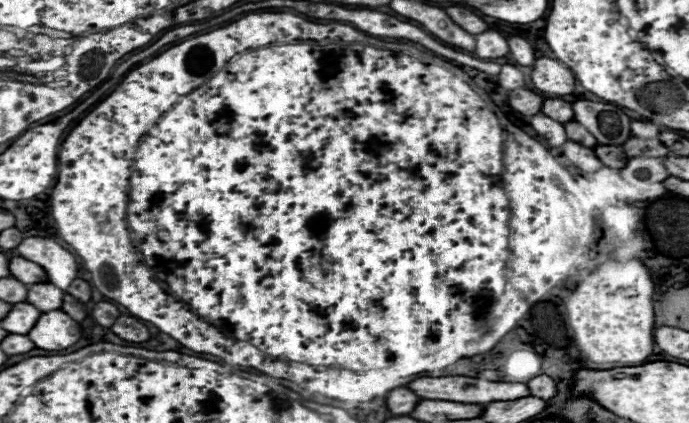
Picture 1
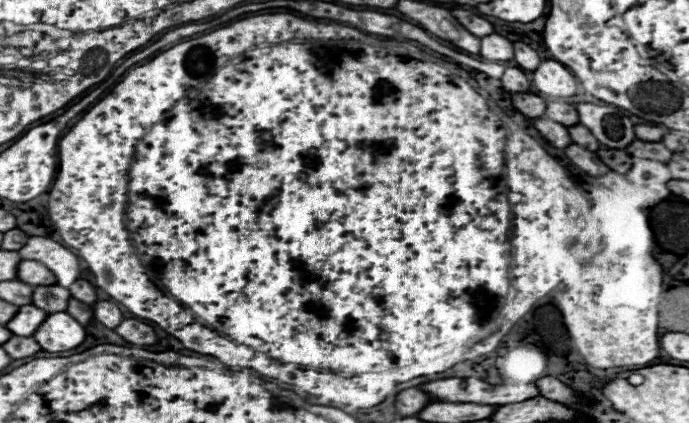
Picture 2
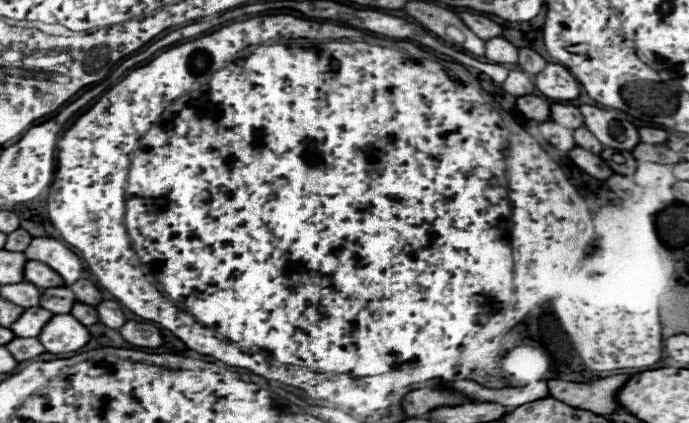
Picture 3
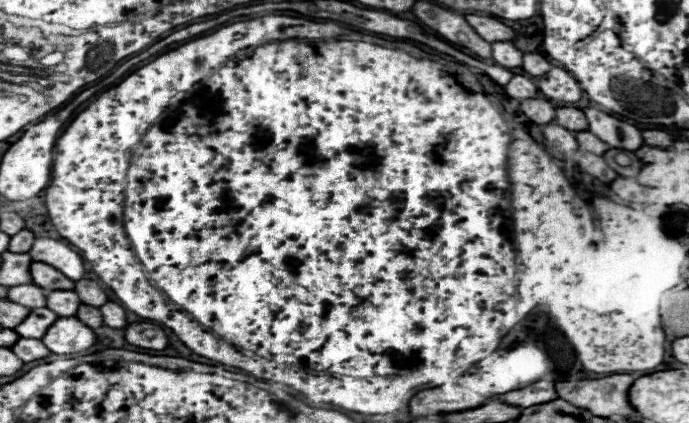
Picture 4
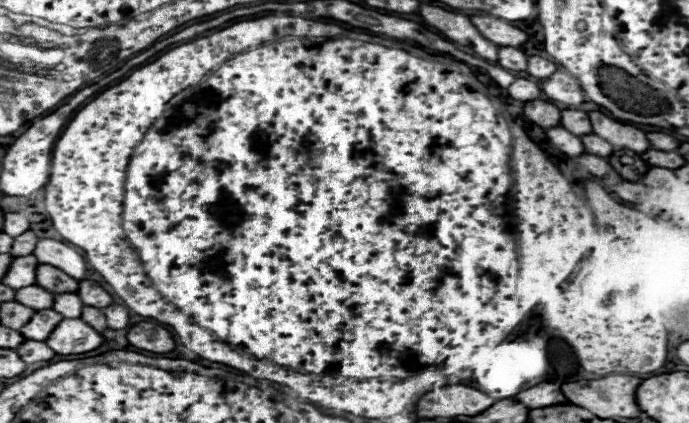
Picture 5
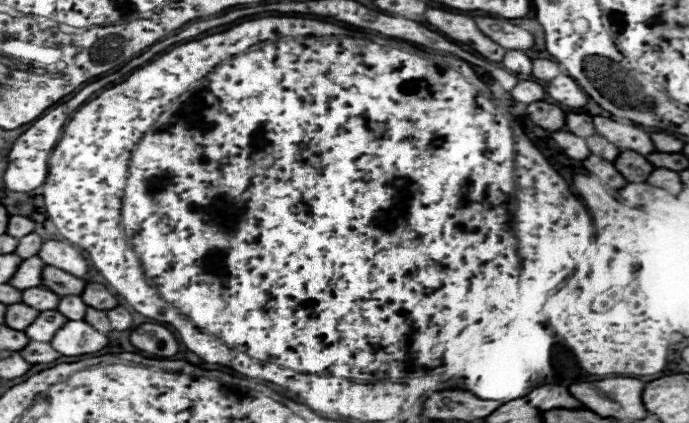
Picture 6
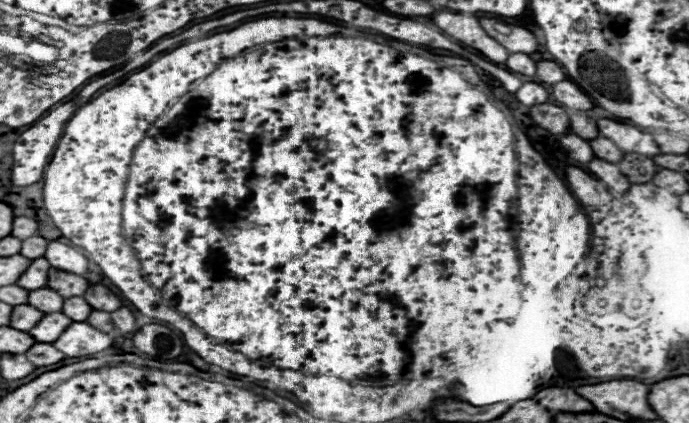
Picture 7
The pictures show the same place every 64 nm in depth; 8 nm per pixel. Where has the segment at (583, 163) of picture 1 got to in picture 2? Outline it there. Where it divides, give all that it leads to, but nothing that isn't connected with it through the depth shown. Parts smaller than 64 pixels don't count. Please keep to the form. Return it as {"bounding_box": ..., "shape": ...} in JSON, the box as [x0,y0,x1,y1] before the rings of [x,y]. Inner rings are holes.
{"bounding_box":[566,144,608,176],"shape":[[[576,144],[566,148],[566,156],[572,160],[574,166],[578,166],[580,170],[584,170],[592,176],[602,176],[608,172],[608,166],[604,166],[604,162],[600,162],[596,154],[592,154],[592,152],[576,146]]]}

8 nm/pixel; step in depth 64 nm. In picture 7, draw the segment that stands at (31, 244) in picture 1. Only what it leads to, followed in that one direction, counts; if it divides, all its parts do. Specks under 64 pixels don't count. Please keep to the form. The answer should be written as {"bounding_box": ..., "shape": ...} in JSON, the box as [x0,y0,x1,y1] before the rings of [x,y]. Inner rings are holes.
{"bounding_box":[44,242,88,276],"shape":[[[50,242],[44,258],[50,262],[52,268],[58,268],[64,272],[72,272],[78,276],[88,272],[88,258],[62,242]]]}

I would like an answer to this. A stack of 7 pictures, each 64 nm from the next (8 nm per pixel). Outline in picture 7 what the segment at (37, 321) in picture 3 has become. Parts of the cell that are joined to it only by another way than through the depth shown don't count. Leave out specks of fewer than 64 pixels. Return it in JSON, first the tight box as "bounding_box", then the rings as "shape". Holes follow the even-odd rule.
{"bounding_box":[30,314,72,342],"shape":[[[46,314],[32,330],[30,336],[36,338],[36,342],[56,342],[58,336],[64,332],[64,328],[68,328],[72,324],[72,320],[64,314]]]}

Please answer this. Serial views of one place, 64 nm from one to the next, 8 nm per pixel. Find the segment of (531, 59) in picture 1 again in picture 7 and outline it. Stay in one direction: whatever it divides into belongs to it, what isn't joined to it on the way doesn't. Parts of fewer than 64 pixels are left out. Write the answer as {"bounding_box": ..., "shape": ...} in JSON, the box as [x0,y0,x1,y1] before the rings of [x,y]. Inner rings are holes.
{"bounding_box":[536,60,566,84],"shape":[[[548,60],[538,62],[536,76],[538,76],[538,80],[542,80],[546,84],[556,84],[556,82],[560,82],[560,80],[566,78],[566,74],[562,72],[562,68],[556,62],[548,62]]]}

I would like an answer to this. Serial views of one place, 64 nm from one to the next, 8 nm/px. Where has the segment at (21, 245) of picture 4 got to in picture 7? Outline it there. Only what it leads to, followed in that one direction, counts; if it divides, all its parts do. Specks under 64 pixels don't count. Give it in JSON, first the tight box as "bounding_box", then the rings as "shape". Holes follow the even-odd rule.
{"bounding_box":[20,236,48,260],"shape":[[[32,236],[28,240],[22,242],[22,250],[20,254],[30,258],[30,260],[36,260],[36,258],[42,258],[44,252],[46,252],[46,246],[48,246],[48,240],[40,238],[40,236]]]}

